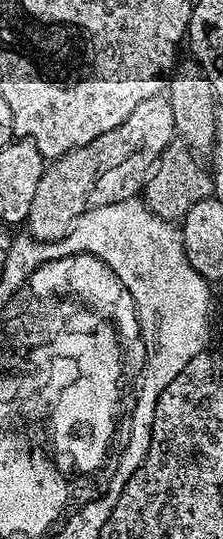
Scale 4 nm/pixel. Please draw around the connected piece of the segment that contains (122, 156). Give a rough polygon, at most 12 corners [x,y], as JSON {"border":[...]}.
{"border":[[169,99],[42,169],[24,221],[63,240],[135,199],[175,136]]}

